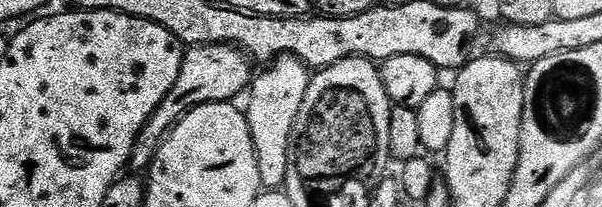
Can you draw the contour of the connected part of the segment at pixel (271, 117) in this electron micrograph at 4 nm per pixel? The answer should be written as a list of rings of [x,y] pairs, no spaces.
[[[284,55],[275,60],[266,69],[254,76],[246,96],[245,114],[253,137],[253,149],[257,153],[257,169],[267,189],[279,189],[286,184],[289,169],[289,149],[291,134],[301,105],[305,105],[305,93],[311,84],[312,68],[306,67],[300,59]]]

